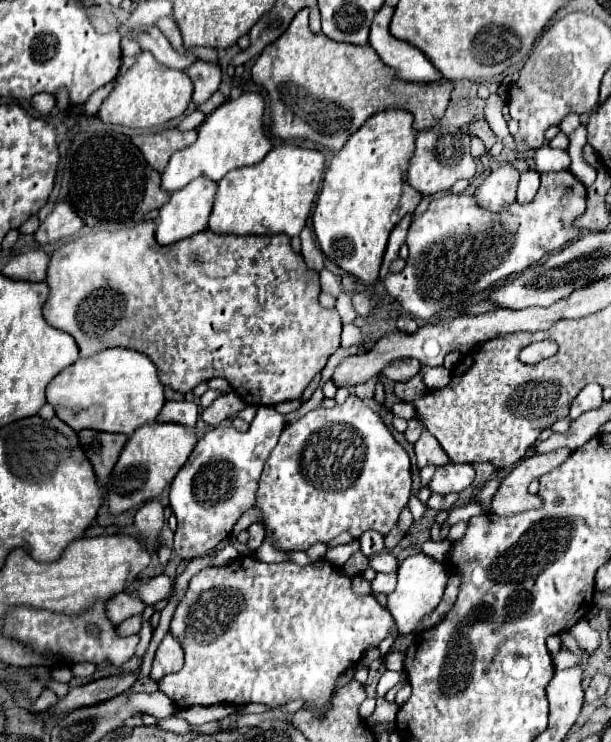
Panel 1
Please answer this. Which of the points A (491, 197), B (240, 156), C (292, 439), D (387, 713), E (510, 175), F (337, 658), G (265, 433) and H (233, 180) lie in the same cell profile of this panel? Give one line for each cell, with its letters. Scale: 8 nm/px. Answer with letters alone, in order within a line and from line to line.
A E
B
C
D
F
G
H

